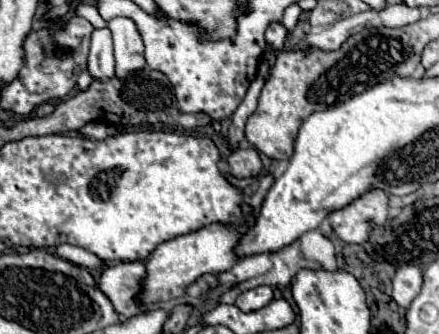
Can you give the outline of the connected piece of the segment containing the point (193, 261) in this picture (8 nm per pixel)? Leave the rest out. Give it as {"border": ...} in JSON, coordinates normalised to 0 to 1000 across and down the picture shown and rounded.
{"border":[[[565,608],[547,614],[551,644],[565,656],[547,656],[542,668],[528,674],[501,674],[501,668],[483,668],[469,674],[451,692],[424,698],[415,710],[401,710],[392,722],[378,722],[369,734],[355,740],[355,751],[342,763],[337,787],[333,787],[333,847],[328,847],[328,871],[319,883],[323,913],[355,913],[369,901],[383,901],[392,889],[410,895],[424,877],[424,859],[437,853],[437,841],[451,841],[460,823],[483,817],[483,823],[501,823],[510,811],[524,811],[551,769],[533,757],[533,740],[542,734],[547,710],[579,674],[583,650],[574,644],[579,626]]]}

